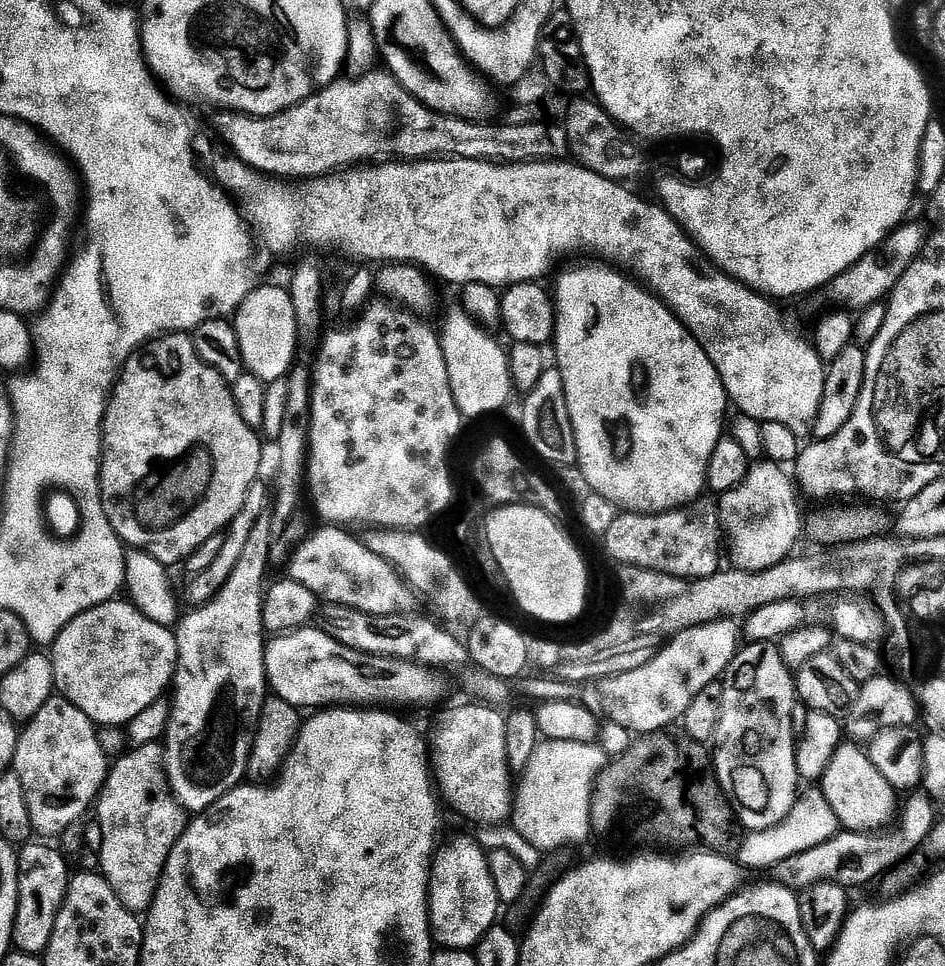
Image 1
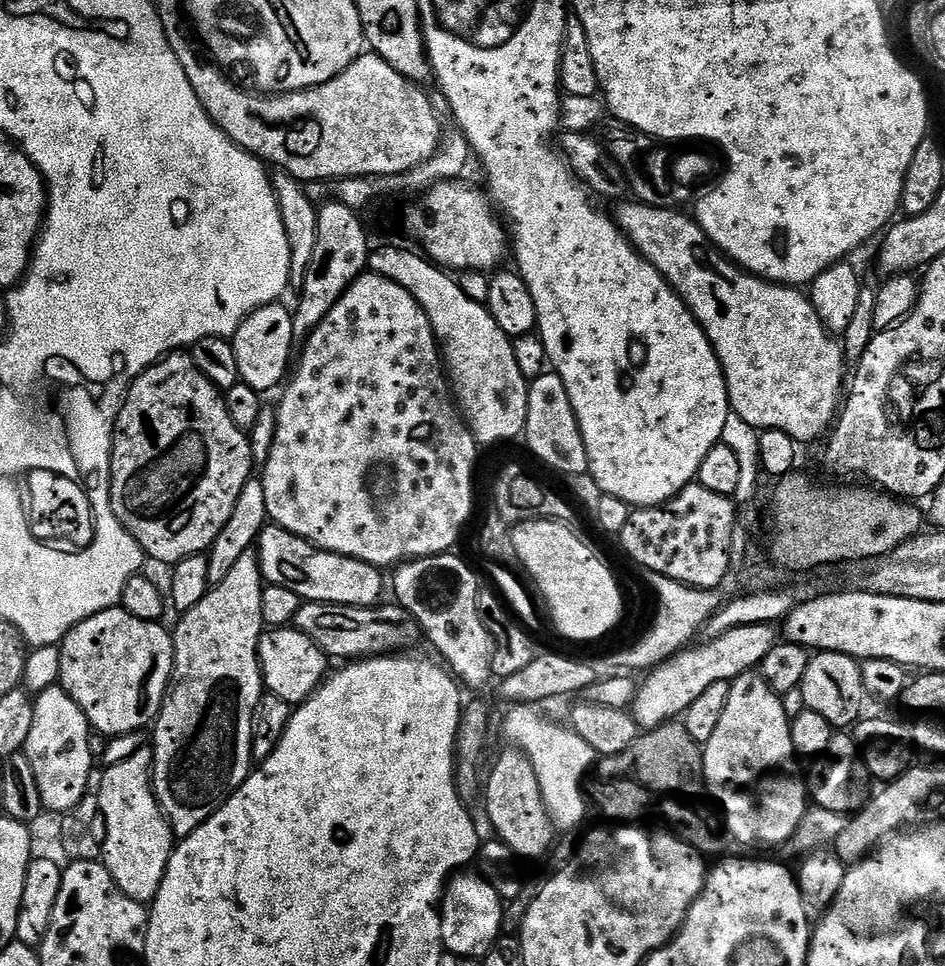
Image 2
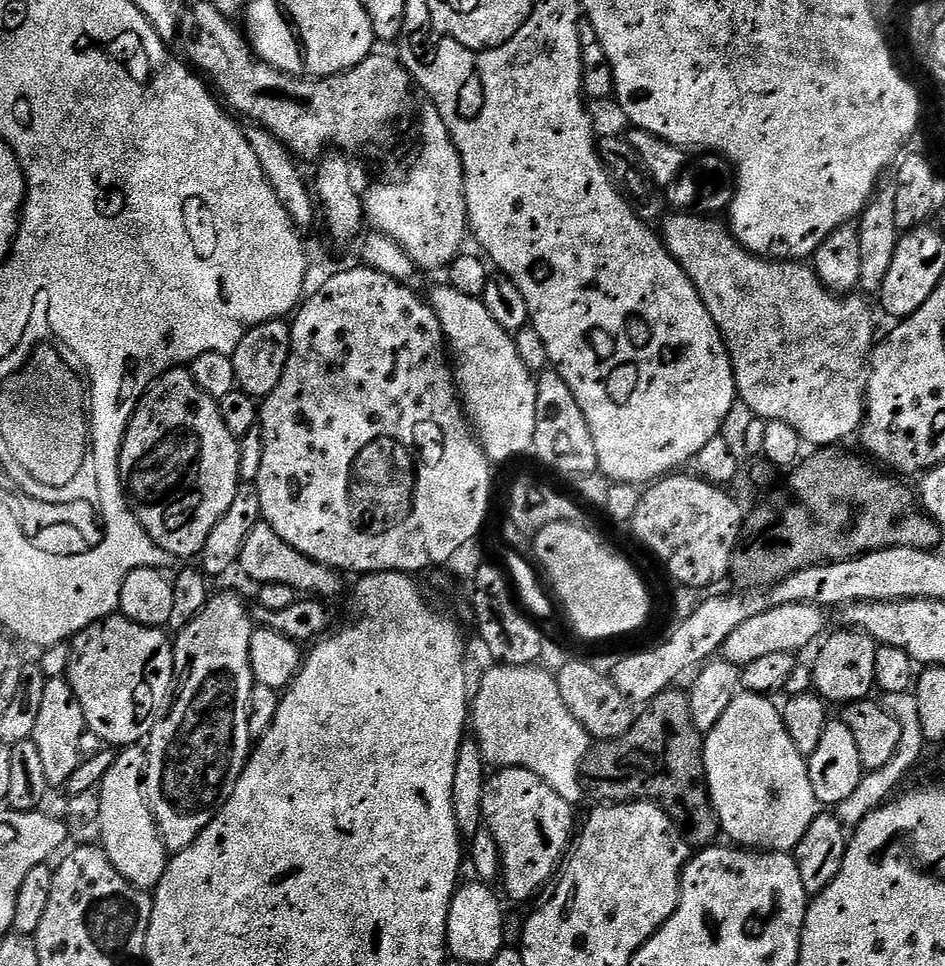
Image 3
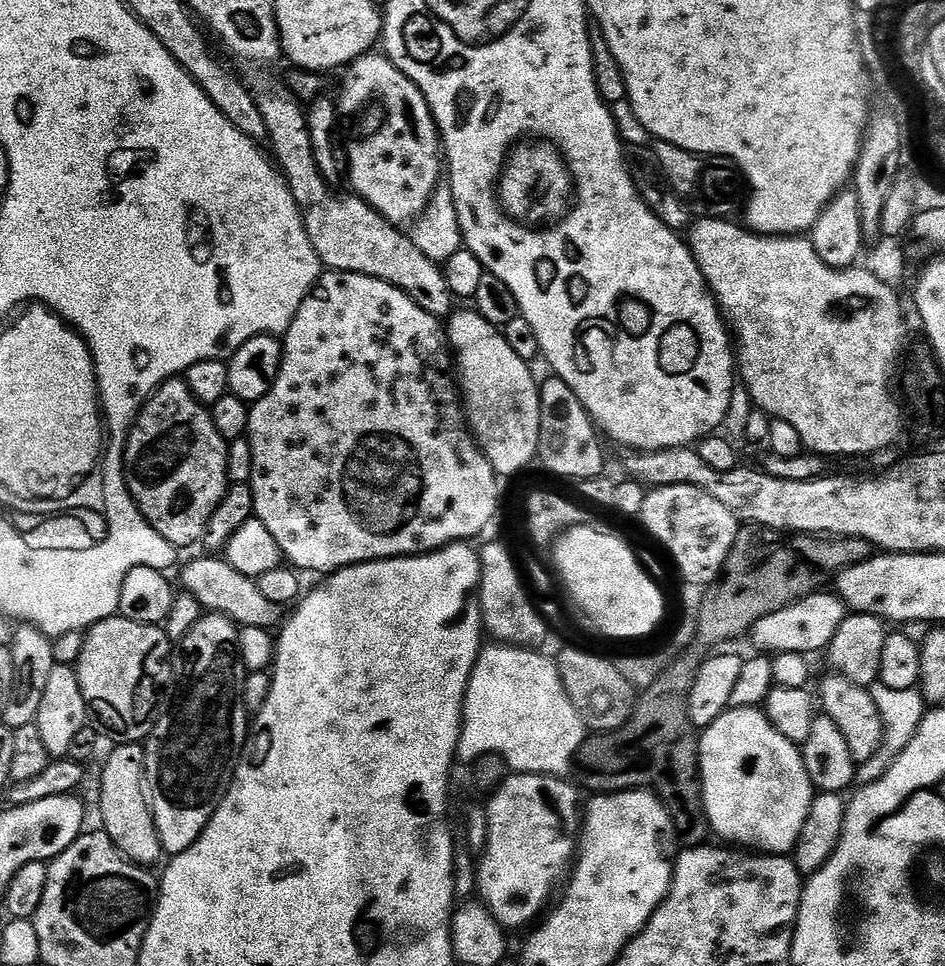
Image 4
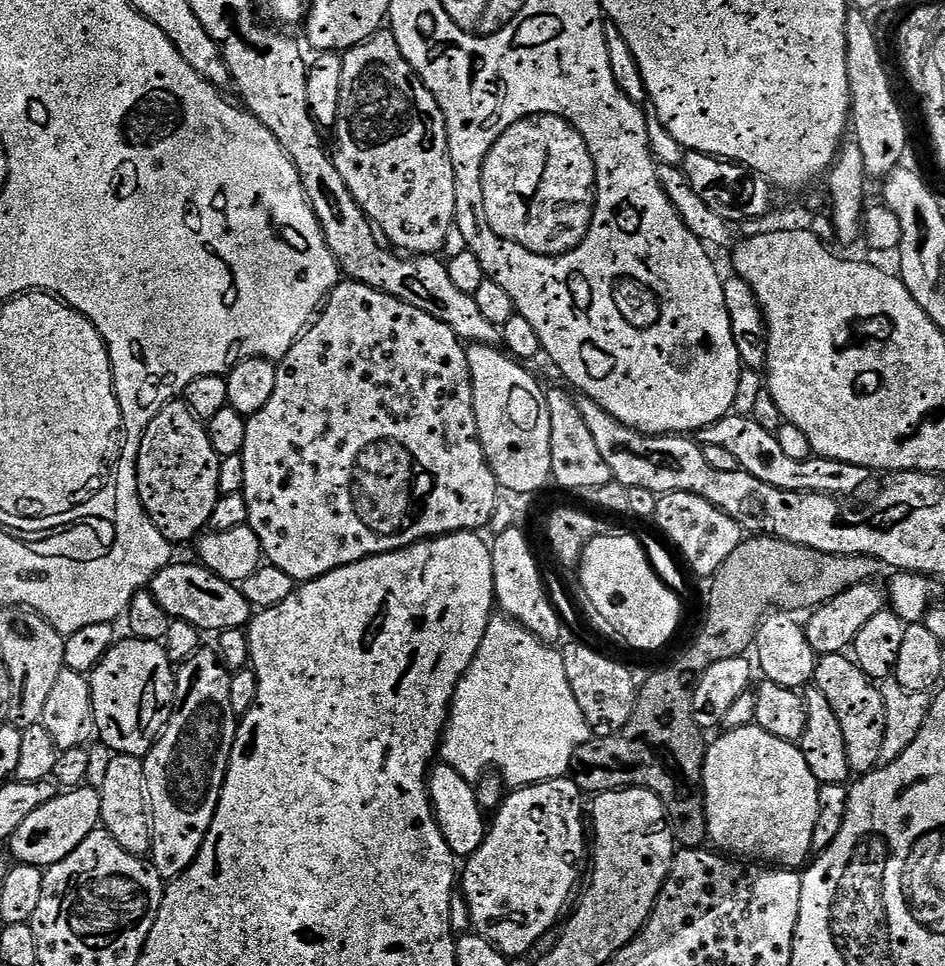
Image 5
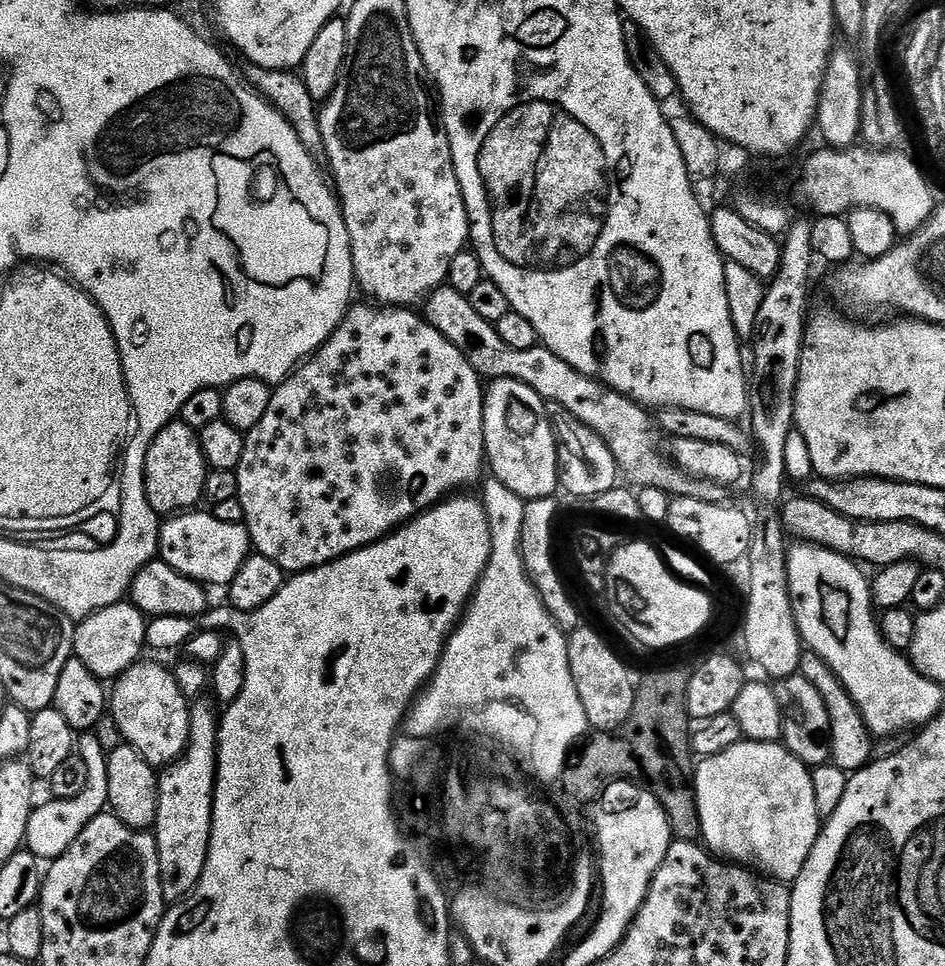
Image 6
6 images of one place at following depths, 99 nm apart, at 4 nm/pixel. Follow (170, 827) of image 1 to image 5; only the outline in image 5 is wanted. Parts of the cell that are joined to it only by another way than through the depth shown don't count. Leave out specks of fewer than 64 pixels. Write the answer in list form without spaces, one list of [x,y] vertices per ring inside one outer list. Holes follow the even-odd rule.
[[[113,755],[106,769],[106,780],[100,794],[100,824],[126,850],[135,856],[147,857],[152,850],[152,817],[146,795],[144,761],[139,756]]]

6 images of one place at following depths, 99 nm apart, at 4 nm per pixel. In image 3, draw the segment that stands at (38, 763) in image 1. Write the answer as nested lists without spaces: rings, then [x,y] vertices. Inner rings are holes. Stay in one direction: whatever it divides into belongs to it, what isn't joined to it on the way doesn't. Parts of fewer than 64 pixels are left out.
[[[45,679],[42,706],[38,706],[38,722],[34,722],[31,740],[36,743],[38,755],[42,758],[42,771],[49,786],[67,785],[68,779],[79,768],[82,761],[80,739],[83,736],[86,736],[86,725],[82,706],[67,679]]]

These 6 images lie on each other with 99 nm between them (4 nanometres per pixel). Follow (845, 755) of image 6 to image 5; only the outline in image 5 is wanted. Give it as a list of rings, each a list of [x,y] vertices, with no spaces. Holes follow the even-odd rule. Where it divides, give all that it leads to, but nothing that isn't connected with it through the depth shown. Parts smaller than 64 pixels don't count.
[[[844,652],[826,653],[817,659],[814,687],[822,694],[826,694],[826,702],[830,702],[830,710],[834,710],[834,718],[838,718],[838,726],[842,726],[849,773],[867,774],[873,771],[879,765],[882,740],[886,733],[886,709],[879,687],[856,665],[855,659]]]

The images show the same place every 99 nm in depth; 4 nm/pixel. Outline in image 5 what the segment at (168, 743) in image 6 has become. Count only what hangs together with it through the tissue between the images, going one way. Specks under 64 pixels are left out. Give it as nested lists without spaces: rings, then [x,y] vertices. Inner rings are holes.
[[[117,639],[88,676],[99,743],[112,754],[147,756],[168,724],[176,699],[174,663],[159,639]]]

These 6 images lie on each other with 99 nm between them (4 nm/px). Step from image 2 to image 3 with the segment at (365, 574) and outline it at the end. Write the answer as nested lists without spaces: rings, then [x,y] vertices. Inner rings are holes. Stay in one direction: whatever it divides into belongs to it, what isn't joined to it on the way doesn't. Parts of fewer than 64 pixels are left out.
[[[263,522],[256,524],[254,530],[250,530],[240,551],[238,568],[250,579],[256,580],[257,585],[281,584],[290,586],[298,594],[311,594],[316,598],[329,598],[328,596],[334,595],[340,588],[341,577],[333,569],[306,558],[298,550],[294,550],[294,546],[282,542],[282,538],[274,534],[270,525]]]

